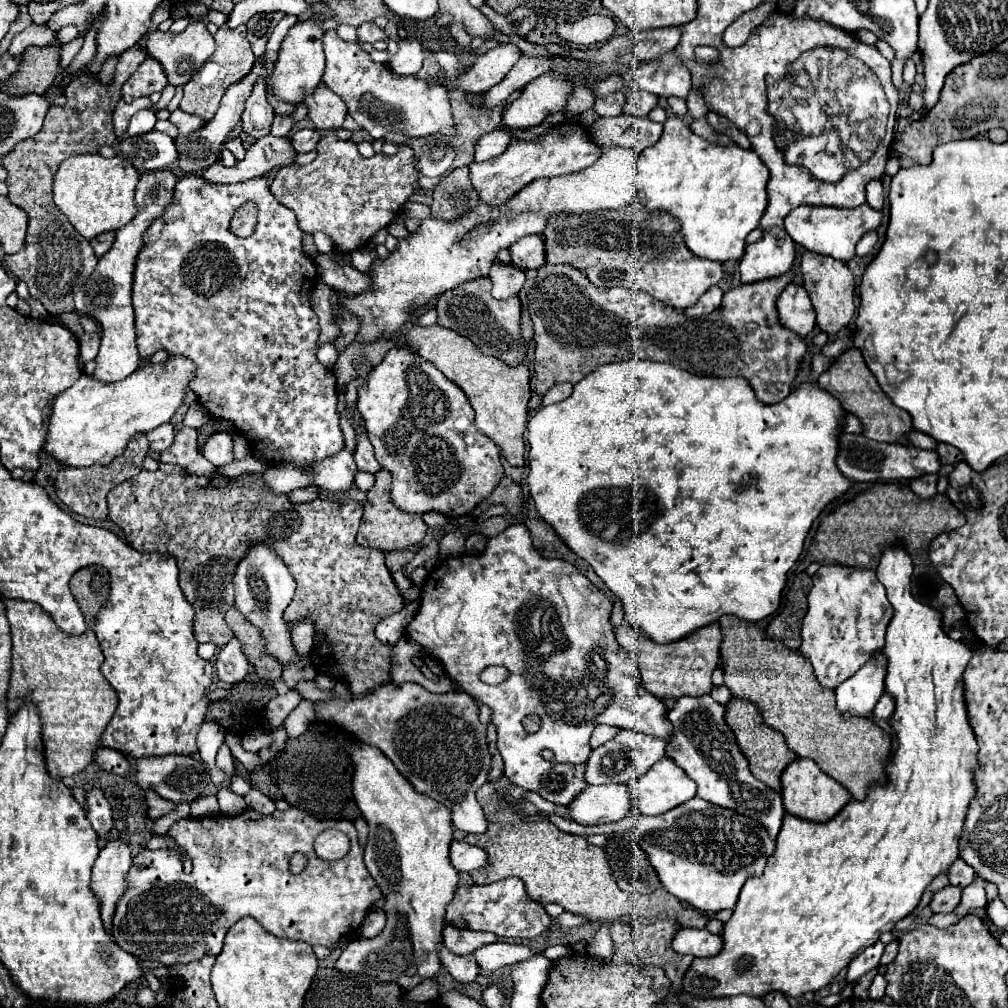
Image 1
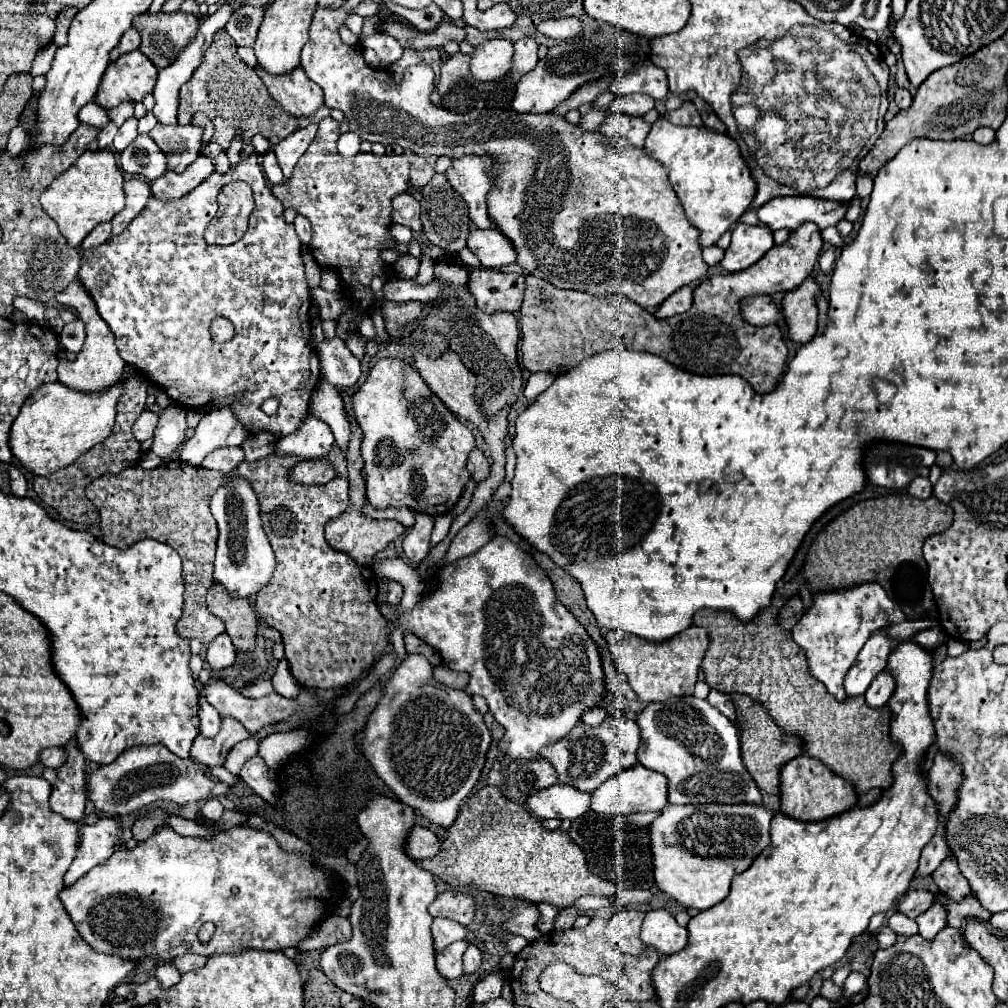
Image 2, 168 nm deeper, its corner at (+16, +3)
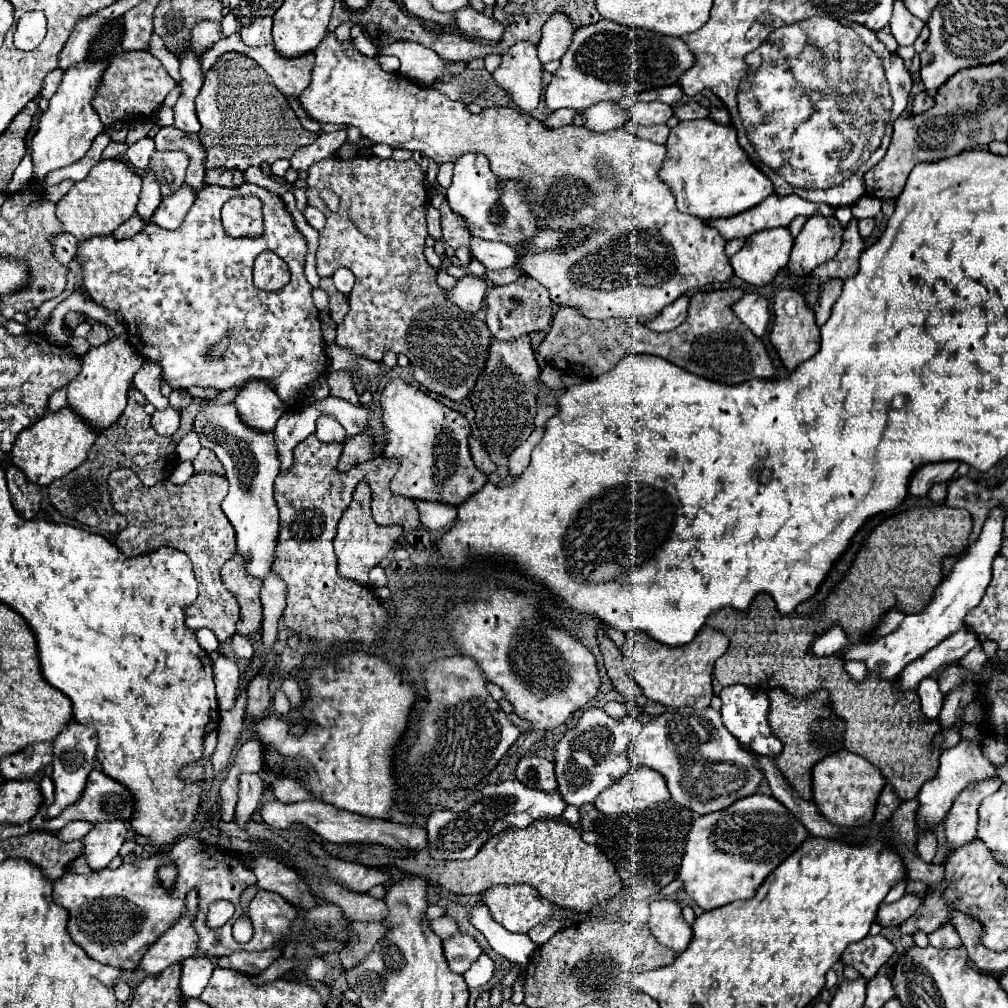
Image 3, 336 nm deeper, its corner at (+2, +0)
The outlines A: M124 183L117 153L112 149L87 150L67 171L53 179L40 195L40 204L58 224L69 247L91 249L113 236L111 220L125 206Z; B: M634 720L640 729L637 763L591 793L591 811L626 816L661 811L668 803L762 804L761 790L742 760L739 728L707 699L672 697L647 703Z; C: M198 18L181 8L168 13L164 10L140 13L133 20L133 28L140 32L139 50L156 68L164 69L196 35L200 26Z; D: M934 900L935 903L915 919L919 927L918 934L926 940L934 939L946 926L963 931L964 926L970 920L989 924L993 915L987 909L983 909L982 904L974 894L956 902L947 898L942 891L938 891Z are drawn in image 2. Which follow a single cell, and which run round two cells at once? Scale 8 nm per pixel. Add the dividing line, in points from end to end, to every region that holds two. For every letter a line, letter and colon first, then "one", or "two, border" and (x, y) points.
A: two, border (110, 222), (100, 222), (81, 241), (78, 245), (79, 247)
B: two, border (637, 762), (659, 772), (667, 780), (668, 802)
C: one
D: two, border (935, 902), (944, 910), (944, 921), (947, 925)

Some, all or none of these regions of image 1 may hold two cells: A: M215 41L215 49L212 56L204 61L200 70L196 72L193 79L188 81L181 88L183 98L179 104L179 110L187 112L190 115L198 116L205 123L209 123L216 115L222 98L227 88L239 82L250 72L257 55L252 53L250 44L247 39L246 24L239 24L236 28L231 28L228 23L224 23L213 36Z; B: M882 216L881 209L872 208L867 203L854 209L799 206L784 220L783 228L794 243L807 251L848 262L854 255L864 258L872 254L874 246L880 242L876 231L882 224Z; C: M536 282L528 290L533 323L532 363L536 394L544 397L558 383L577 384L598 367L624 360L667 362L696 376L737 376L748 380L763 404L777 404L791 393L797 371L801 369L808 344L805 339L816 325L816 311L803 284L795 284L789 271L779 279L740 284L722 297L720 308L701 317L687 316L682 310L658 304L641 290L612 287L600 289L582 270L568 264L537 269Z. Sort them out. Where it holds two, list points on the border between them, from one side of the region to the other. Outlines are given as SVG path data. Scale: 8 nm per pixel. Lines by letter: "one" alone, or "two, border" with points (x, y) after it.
A: one
B: two, border (875, 231), (868, 231), (855, 244), (855, 254)
C: two, border (791, 281), (776, 297), (776, 314), (778, 321), (784, 327), (794, 334), (805, 338)

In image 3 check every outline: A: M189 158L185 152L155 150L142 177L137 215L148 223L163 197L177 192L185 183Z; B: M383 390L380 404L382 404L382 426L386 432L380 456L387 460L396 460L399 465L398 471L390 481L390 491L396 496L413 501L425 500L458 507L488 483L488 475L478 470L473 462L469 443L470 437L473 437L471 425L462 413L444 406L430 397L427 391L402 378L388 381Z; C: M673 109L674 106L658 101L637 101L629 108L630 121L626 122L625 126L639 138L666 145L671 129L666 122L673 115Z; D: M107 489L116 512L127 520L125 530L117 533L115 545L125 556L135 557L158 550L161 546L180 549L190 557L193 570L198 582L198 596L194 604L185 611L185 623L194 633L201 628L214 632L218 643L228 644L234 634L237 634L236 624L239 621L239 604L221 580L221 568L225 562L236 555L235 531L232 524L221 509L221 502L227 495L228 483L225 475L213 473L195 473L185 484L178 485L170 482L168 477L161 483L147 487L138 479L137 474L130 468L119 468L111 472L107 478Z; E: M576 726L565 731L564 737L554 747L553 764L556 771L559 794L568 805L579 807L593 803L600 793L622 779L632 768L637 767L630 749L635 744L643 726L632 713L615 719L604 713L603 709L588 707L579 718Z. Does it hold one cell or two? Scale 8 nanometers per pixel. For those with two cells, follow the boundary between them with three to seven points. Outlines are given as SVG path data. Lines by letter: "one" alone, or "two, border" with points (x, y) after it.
A: two, border (146, 170), (150, 170), (156, 177), (160, 193), (163, 196)
B: one
C: two, border (630, 121), (644, 125), (665, 124)
D: one
E: one

